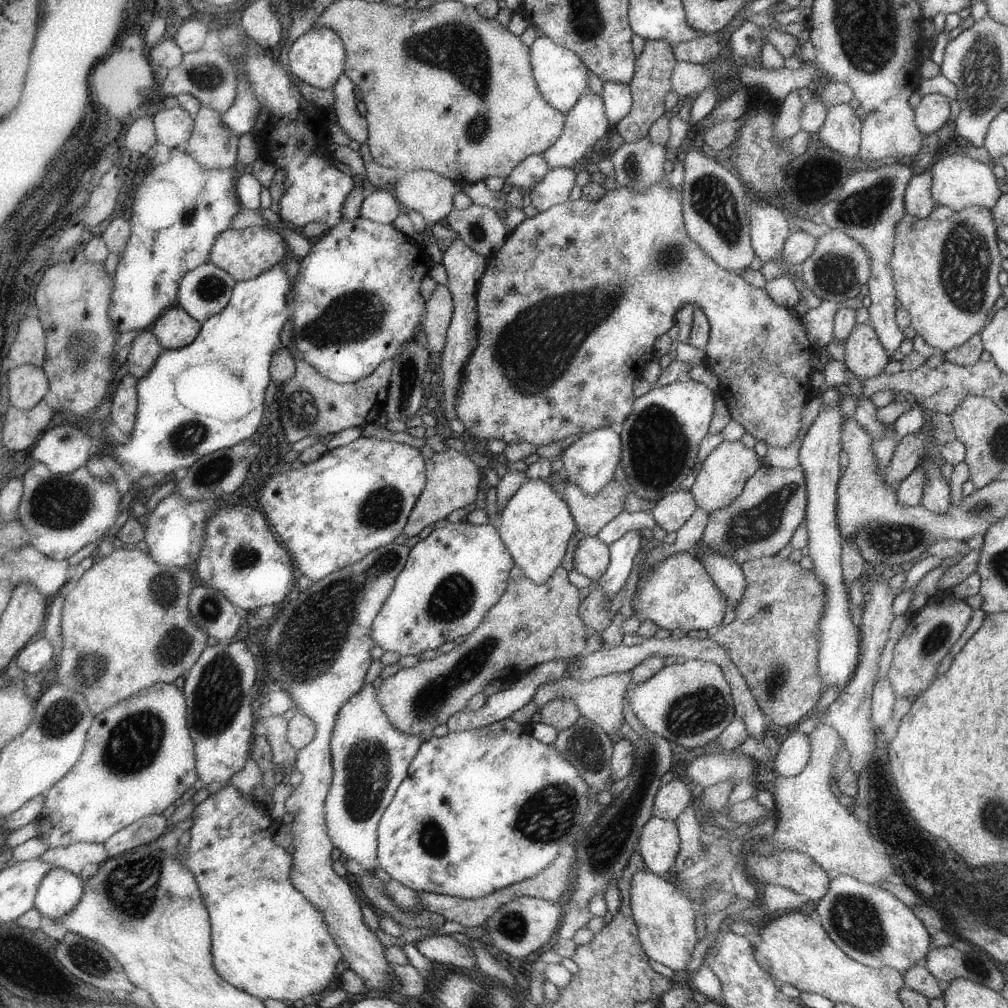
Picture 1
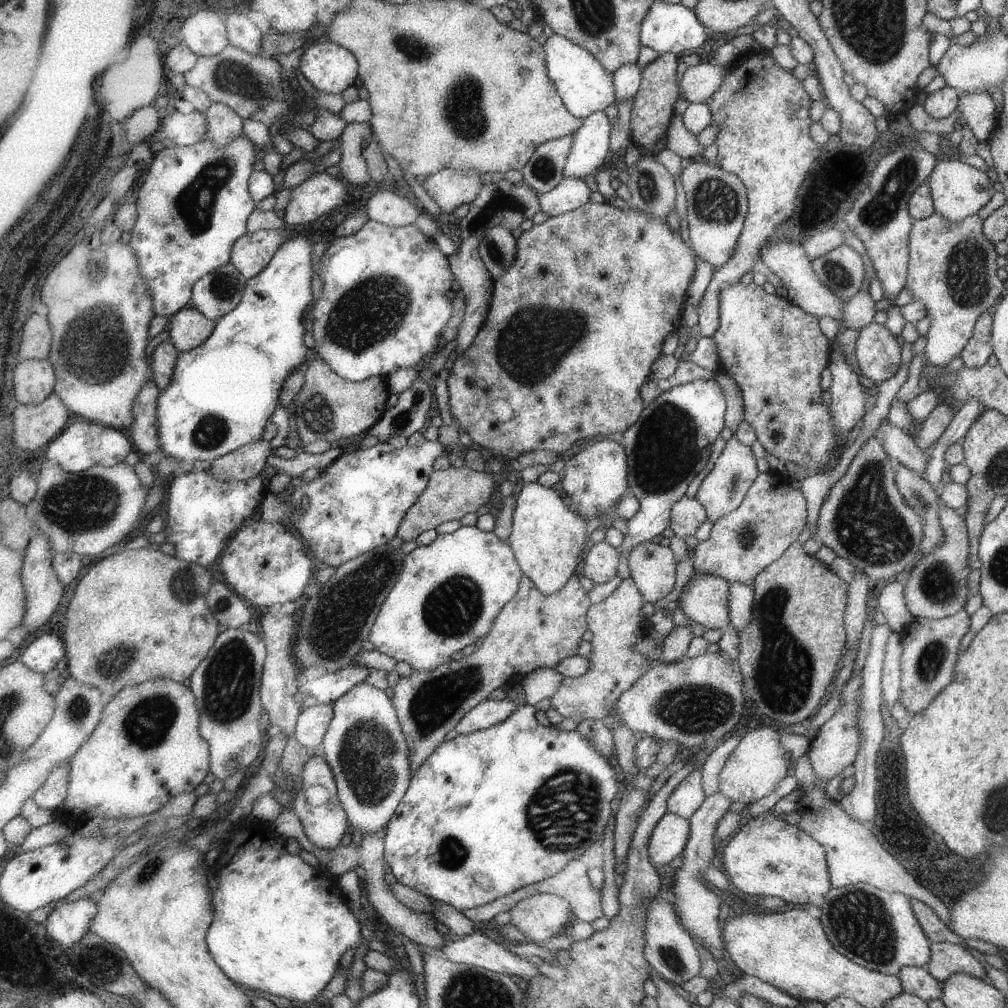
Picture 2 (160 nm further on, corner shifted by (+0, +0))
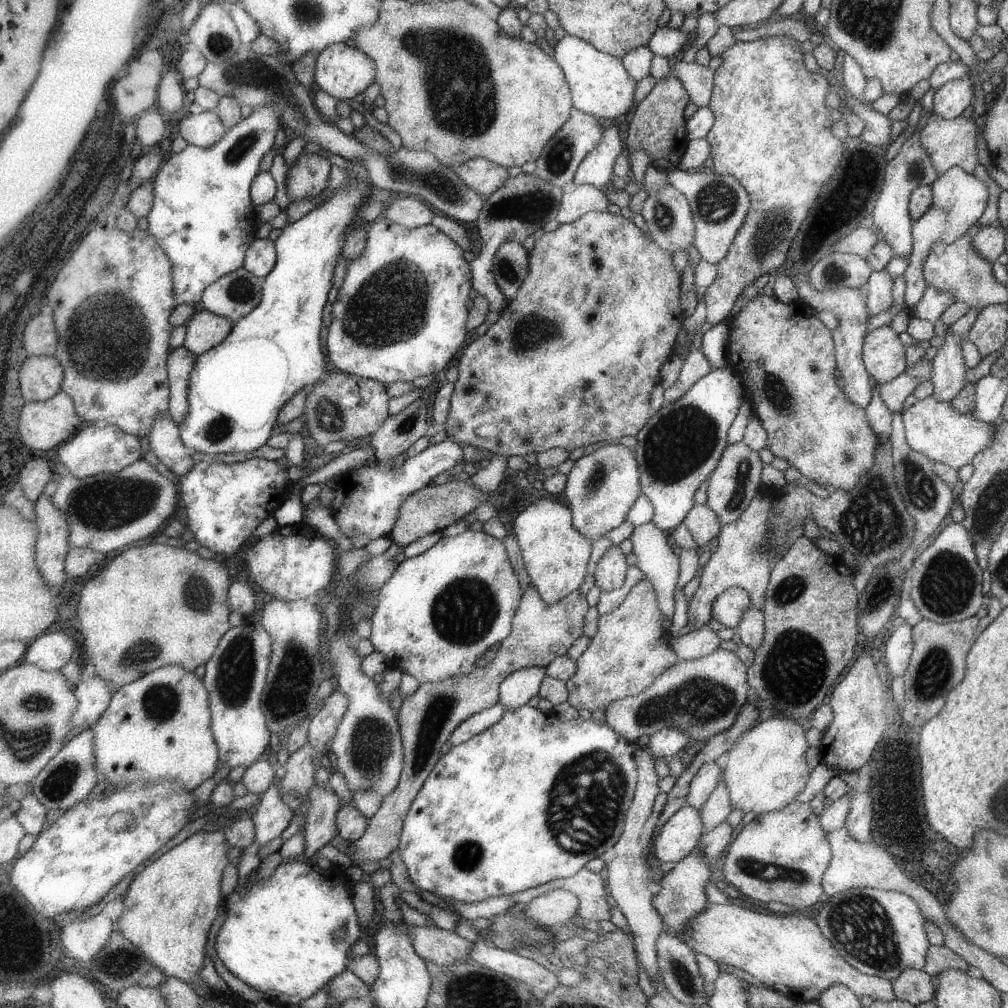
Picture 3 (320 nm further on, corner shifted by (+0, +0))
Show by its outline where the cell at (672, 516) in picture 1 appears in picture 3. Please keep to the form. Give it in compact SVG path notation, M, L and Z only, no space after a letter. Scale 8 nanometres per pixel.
M705 505L692 507L682 523L691 534L697 548L707 544L711 538L717 537L721 531L718 517Z

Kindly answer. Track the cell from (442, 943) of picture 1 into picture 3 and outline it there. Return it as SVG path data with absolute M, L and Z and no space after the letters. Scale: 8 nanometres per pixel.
M478 937L472 943L473 946L467 954L469 962L475 962L491 971L502 973L512 980L527 984L527 987L532 990L539 989L544 993L552 992L560 984L553 972L533 960L490 946L482 937Z

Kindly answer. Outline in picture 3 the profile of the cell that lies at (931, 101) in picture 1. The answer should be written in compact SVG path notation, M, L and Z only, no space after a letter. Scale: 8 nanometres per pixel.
M967 76L953 80L937 88L933 94L931 113L943 119L953 119L967 108L973 96L973 86Z

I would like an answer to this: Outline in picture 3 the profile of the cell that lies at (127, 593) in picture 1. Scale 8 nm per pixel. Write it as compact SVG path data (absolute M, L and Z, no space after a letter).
M152 542L150 544L143 544L143 546L133 546L127 548L125 552L121 552L118 556L115 556L107 568L95 576L93 580L89 580L83 586L83 594L79 598L79 630L84 633L81 636L80 642L82 656L85 658L85 664L89 666L89 673L97 675L103 678L113 689L126 687L129 684L135 683L137 680L143 678L159 668L165 666L173 666L173 664L179 664L181 668L193 672L197 670L201 665L207 665L207 662L211 660L211 656L215 655L218 651L219 642L223 639L223 636L227 635L227 632L231 631L231 606L229 606L229 588L231 588L231 574L227 570L227 566L217 560L205 560L201 558L196 551L191 552L187 548L175 548L175 546L165 546L160 542Z

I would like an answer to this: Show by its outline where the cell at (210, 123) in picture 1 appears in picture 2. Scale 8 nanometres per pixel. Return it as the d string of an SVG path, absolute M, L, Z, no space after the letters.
M213 103L206 112L208 124L207 139L219 146L227 146L243 135L243 117L225 103Z

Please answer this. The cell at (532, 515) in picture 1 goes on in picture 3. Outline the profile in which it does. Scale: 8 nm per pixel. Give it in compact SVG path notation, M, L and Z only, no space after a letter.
M540 498L530 503L513 520L512 534L519 546L523 568L530 583L546 604L558 603L581 586L590 554L590 541L573 526L568 506L555 500Z

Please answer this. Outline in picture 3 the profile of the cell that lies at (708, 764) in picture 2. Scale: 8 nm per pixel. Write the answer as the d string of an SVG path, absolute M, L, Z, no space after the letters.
M725 753L715 760L715 764L718 764L719 770L721 770L718 784L715 784L715 789L711 792L710 799L698 810L702 818L702 829L706 831L715 828L717 824L721 824L723 820L726 820L727 814L732 810L731 806L729 806L728 791L725 787L725 782L723 782L725 762L727 762Z

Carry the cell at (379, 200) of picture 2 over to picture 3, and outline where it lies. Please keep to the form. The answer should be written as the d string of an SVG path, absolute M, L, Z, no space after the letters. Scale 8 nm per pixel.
M407 196L398 200L389 200L385 212L382 214L390 222L415 229L431 225L433 210L422 199Z

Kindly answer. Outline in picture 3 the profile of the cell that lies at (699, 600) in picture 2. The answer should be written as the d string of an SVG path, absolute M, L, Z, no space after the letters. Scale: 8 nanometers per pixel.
M736 586L730 587L711 604L710 618L721 626L733 629L750 606L750 596L747 592Z

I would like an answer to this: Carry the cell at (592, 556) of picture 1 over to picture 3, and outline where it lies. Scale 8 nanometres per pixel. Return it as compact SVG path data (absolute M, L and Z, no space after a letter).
M612 545L603 552L593 571L594 586L599 591L610 592L619 588L627 580L627 560L629 554L622 552L617 545Z

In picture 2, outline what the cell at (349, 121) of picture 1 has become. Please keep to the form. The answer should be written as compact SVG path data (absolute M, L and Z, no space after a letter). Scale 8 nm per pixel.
M349 124L345 134L340 136L341 159L336 165L342 173L340 179L352 183L353 186L369 184L372 180L364 149L361 149L366 136L367 133L360 124Z

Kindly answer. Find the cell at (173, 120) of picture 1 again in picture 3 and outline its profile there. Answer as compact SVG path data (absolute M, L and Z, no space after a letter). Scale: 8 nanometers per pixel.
M219 109L201 114L186 114L181 120L181 134L188 145L210 148L227 135L228 128L219 116Z

